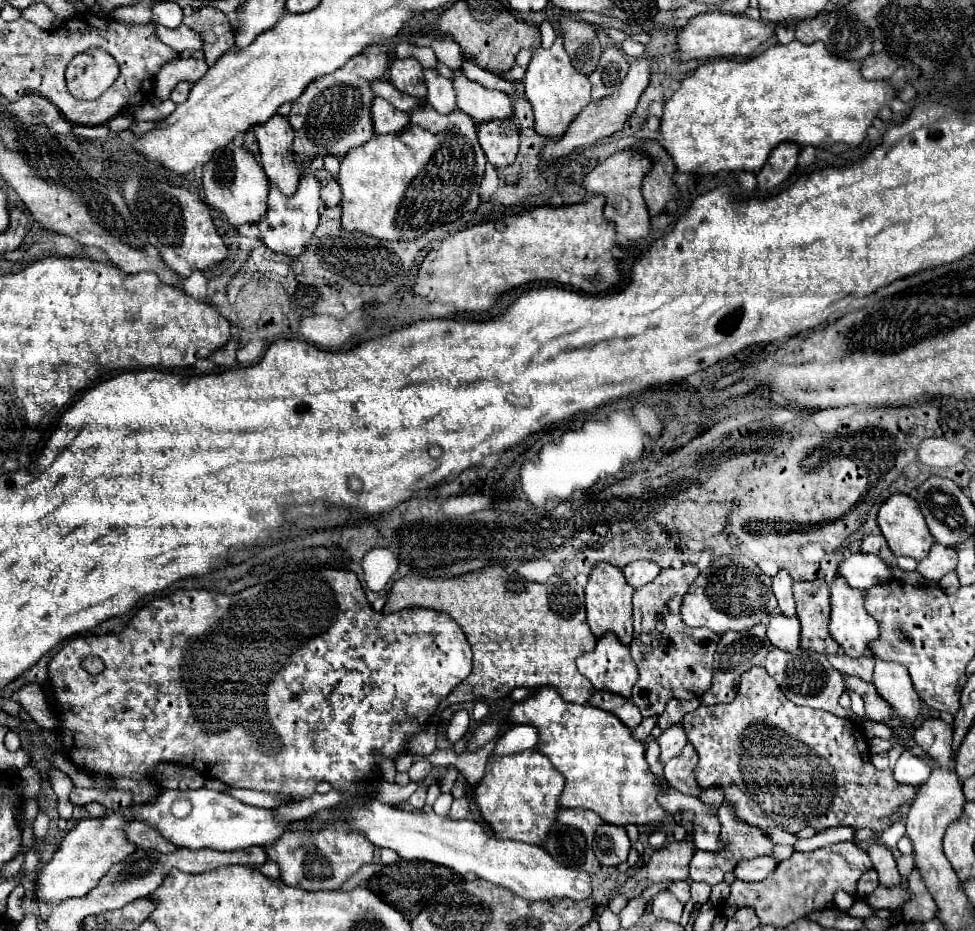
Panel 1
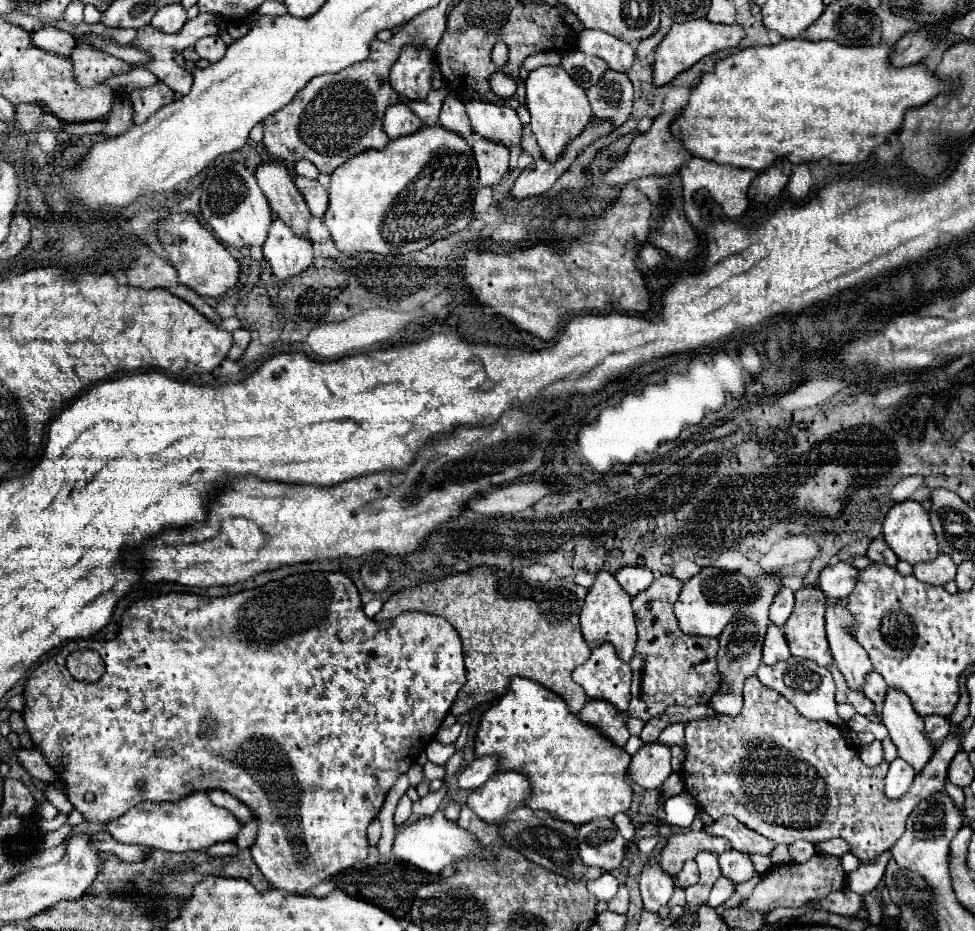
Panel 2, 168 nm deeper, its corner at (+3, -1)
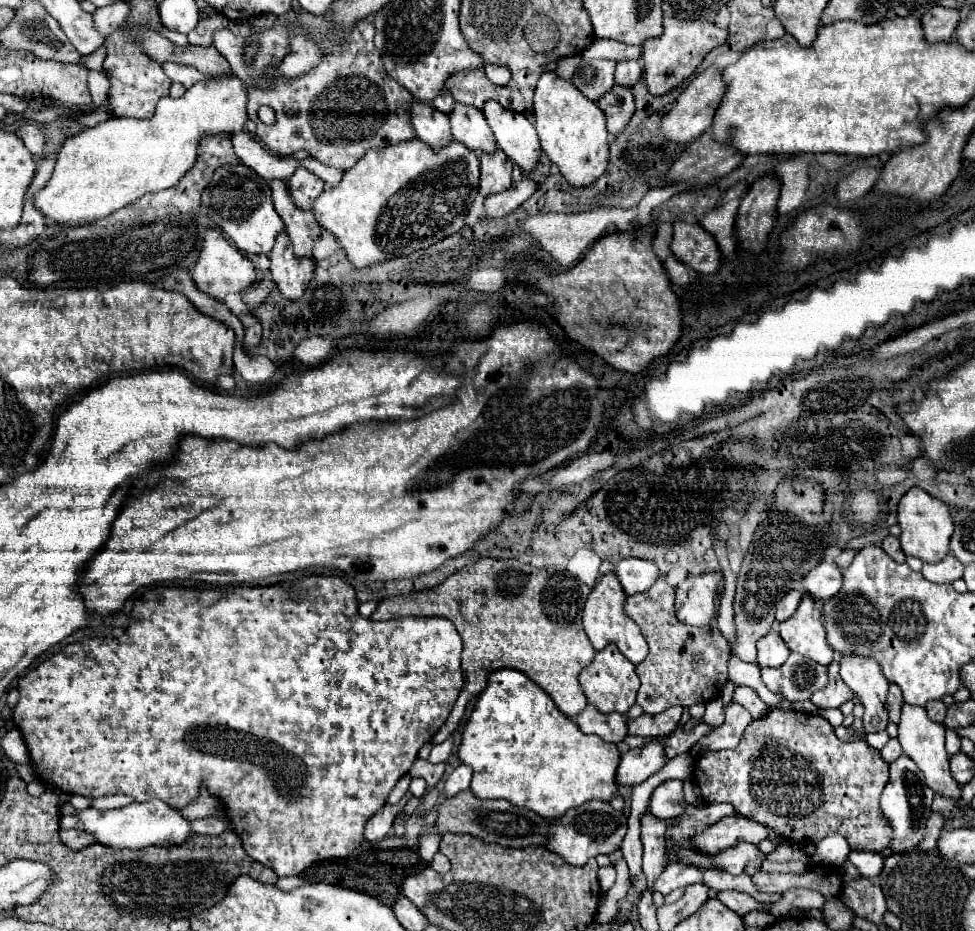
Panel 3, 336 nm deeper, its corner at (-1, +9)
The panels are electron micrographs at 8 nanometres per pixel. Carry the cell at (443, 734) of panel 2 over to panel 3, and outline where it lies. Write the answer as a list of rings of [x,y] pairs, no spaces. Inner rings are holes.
[[[452,736],[452,738],[446,738],[444,744],[436,744],[436,746],[432,748],[428,760],[432,760],[434,764],[436,764],[436,762],[444,762],[444,760],[450,756],[452,746],[454,746],[454,736]]]

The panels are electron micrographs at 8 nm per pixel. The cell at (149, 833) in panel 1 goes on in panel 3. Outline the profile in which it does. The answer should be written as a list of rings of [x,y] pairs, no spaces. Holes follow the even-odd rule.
[[[80,828],[60,830],[60,840],[70,850],[82,850],[82,848],[94,844],[94,838],[90,838],[90,834],[86,834],[86,830],[80,830]]]

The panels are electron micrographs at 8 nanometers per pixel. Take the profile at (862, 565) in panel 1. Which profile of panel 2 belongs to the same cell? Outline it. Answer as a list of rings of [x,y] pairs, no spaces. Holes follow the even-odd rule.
[[[838,562],[836,566],[828,566],[820,572],[818,590],[822,590],[826,598],[844,600],[854,590],[854,576],[858,576],[856,568],[848,562]]]

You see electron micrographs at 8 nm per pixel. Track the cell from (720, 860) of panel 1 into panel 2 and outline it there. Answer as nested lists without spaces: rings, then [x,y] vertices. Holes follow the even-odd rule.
[[[688,860],[684,868],[674,876],[674,886],[676,888],[688,888],[698,882],[698,866],[694,860]]]

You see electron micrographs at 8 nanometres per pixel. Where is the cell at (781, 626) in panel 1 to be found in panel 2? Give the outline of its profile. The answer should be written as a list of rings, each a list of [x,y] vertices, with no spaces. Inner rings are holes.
[[[770,624],[764,640],[762,650],[762,662],[764,664],[776,664],[790,658],[790,648],[786,648],[786,638],[782,636],[782,628]]]

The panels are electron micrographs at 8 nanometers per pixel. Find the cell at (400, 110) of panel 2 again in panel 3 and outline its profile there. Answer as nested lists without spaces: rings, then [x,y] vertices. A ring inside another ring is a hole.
[[[412,102],[410,104],[410,124],[420,140],[430,144],[434,150],[440,150],[452,140],[448,116],[432,108],[426,102]]]

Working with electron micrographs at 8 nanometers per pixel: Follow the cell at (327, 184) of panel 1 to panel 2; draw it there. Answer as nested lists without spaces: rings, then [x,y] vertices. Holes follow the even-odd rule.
[[[296,176],[294,184],[296,184],[298,192],[302,194],[302,198],[306,200],[310,214],[322,218],[324,212],[326,212],[326,204],[328,204],[326,188],[322,188],[318,184],[318,180],[310,180],[310,178],[304,178],[304,176]]]

